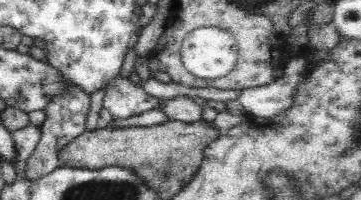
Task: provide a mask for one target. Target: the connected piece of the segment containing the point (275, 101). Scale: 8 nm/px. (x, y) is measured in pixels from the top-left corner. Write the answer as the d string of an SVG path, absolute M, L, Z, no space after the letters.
M294 56L283 65L283 75L269 85L240 90L239 102L246 111L246 117L272 118L295 103L294 89L300 85L308 69L308 60Z

